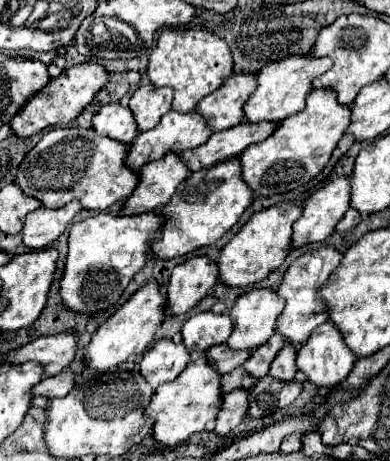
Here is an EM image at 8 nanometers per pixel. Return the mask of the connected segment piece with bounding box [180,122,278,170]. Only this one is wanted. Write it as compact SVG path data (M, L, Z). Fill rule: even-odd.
M242 122L236 128L214 132L206 144L182 152L180 158L190 166L190 170L210 168L220 160L238 156L248 146L262 142L276 130L276 126L276 122Z

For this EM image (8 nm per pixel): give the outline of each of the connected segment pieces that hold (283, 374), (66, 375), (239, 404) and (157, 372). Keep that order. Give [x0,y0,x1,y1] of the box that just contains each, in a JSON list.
[[270,344,298,380],[34,370,76,398],[216,390,250,436],[140,338,190,388]]

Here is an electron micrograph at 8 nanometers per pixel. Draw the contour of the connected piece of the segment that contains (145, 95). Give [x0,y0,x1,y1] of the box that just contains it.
[128,84,172,132]

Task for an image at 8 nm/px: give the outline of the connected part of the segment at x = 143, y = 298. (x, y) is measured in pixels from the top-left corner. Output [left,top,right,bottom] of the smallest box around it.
[86,280,166,372]

